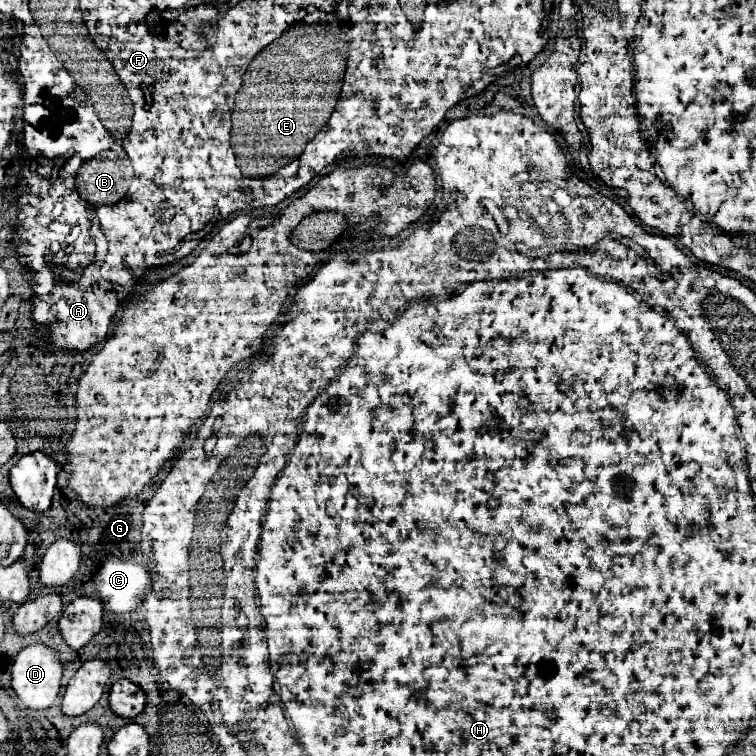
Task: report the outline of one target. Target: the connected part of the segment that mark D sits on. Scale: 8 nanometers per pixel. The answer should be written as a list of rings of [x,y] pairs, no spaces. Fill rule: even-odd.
[[[31,643],[19,651],[19,655],[13,661],[11,669],[11,687],[21,697],[25,707],[29,709],[45,709],[51,707],[57,699],[57,693],[61,689],[61,677],[63,677],[63,663],[59,659],[59,653],[43,643]]]

